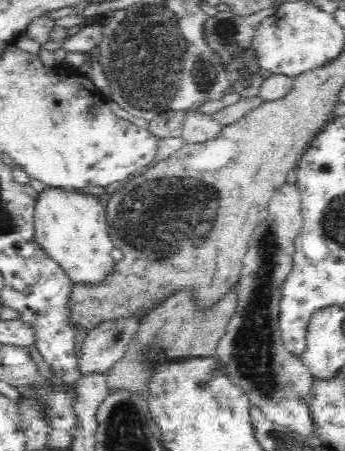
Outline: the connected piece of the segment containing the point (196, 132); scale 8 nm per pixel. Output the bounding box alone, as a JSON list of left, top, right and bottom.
[182,110,223,144]

